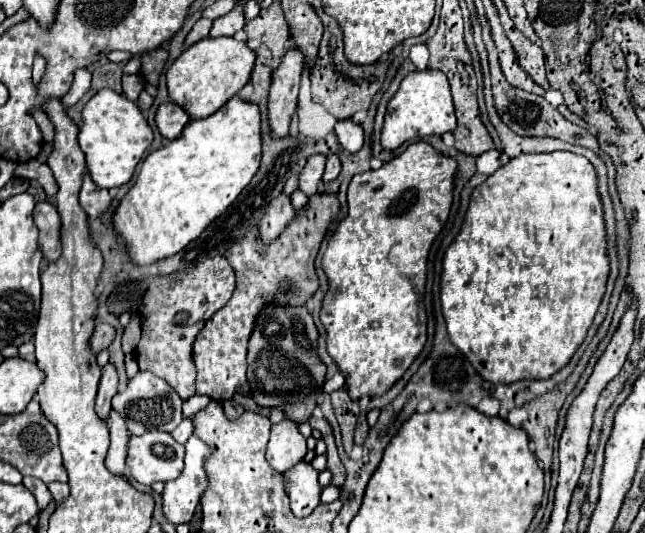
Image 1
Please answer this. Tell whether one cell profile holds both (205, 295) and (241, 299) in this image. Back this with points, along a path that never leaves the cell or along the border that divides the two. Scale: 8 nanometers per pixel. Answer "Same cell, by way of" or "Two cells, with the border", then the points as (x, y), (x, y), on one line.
Two cells, with the border (193, 349), (194, 342), (202, 328), (206, 325), (206, 322), (211, 320), (211, 317), (224, 304), (230, 301), (234, 293), (235, 272), (225, 255)

